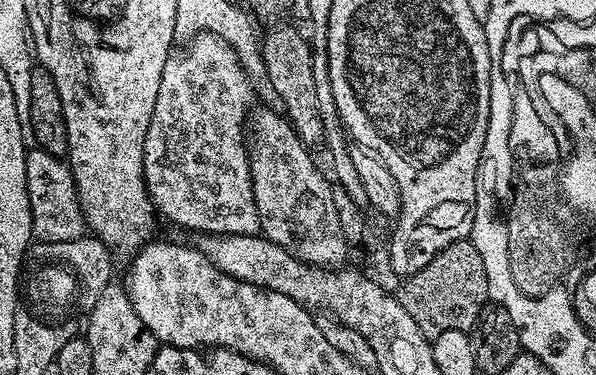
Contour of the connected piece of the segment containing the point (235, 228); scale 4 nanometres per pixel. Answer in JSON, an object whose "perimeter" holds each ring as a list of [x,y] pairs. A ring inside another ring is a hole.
{"perimeter":[[[203,32],[168,56],[143,147],[143,177],[155,211],[162,219],[164,216],[194,234],[253,236],[260,231],[251,181],[249,140],[245,135],[253,108],[251,100],[253,93],[245,70],[239,65],[237,54],[221,38]]]}

